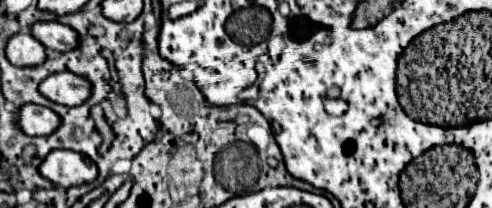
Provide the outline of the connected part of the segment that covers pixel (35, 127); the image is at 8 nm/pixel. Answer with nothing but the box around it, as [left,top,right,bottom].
[19,104,61,136]

